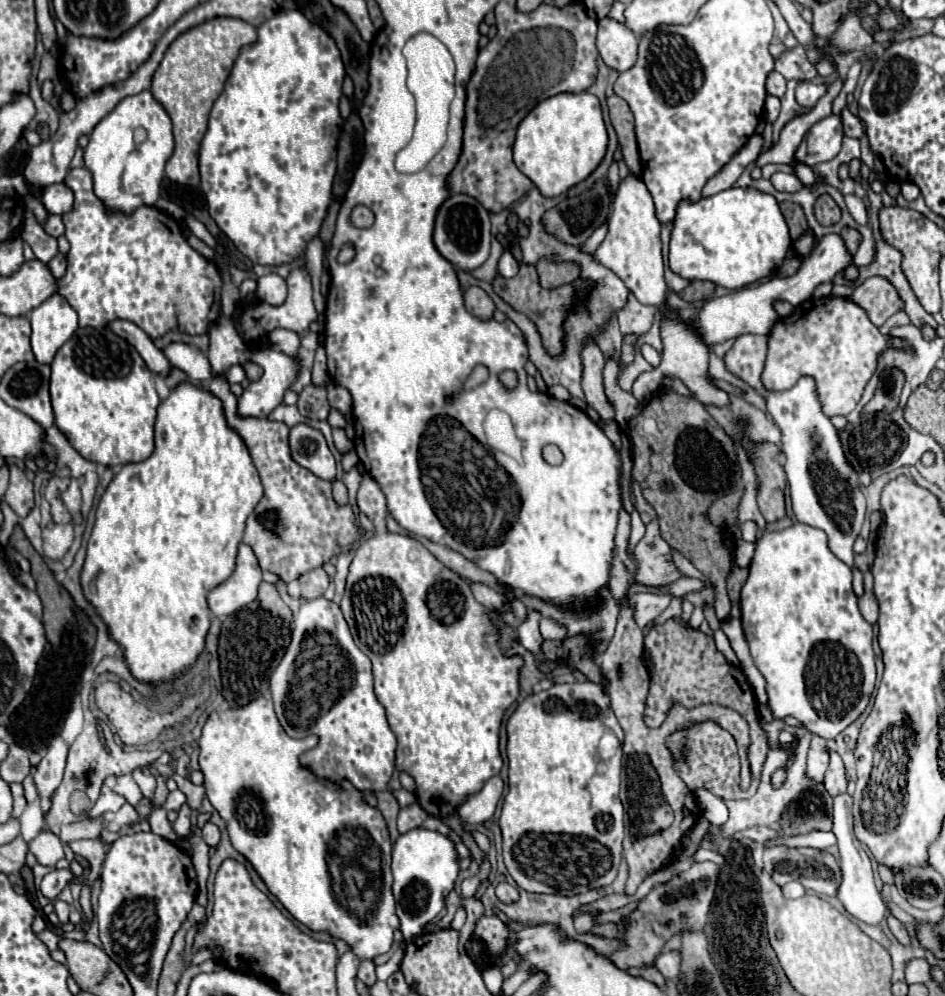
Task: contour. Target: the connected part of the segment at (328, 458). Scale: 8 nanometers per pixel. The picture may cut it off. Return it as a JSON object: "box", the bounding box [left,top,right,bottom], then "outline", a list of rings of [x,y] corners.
{"box":[289,423,335,481],"outline":[[[301,423],[289,431],[289,451],[293,461],[309,469],[313,475],[335,481],[335,459],[321,431]]]}

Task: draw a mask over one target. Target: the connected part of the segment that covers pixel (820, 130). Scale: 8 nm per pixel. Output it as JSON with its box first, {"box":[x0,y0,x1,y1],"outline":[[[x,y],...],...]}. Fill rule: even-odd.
{"box":[795,115,841,165],"outline":[[[835,115],[825,117],[815,123],[803,137],[801,145],[795,151],[795,161],[803,165],[817,165],[831,161],[841,149],[841,121]]]}

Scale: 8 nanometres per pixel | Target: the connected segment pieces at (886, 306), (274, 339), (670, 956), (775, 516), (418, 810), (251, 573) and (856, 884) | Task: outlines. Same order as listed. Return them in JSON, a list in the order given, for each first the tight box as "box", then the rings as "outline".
[{"box":[851,277,905,327],"outline":[[[871,277],[857,285],[851,295],[851,299],[869,313],[869,319],[877,327],[881,327],[893,313],[905,307],[895,288],[888,282],[883,277]]]},{"box":[269,329,301,357],"outline":[[[275,329],[275,331],[271,331],[269,339],[271,339],[273,349],[283,351],[289,357],[293,357],[293,355],[297,357],[297,351],[299,351],[299,345],[301,345],[301,339],[297,337],[297,333],[285,331],[285,329]]]},{"box":[654,950,681,979],"outline":[[[679,950],[663,953],[659,955],[654,966],[665,978],[675,979],[680,972],[681,956]]]},{"box":[743,441,787,523],"outline":[[[743,441],[743,443],[749,451],[755,451],[755,465],[757,465],[757,477],[759,477],[759,497],[757,497],[757,501],[759,501],[759,509],[761,509],[763,517],[769,523],[787,517],[785,515],[785,487],[787,487],[787,481],[785,481],[785,471],[779,463],[779,447],[761,445],[759,449],[755,449],[755,447],[747,445],[747,441]]]},{"box":[397,801,427,833],"outline":[[[415,801],[415,803],[407,805],[407,807],[401,807],[401,811],[399,811],[399,821],[397,821],[397,829],[399,829],[399,833],[405,833],[405,831],[409,831],[409,829],[419,827],[425,819],[427,819],[425,809]]]},{"box":[207,543,261,617],"outline":[[[241,543],[233,575],[225,583],[217,585],[207,597],[211,613],[215,617],[231,615],[237,609],[253,603],[257,599],[259,583],[261,583],[261,567],[257,563],[257,557],[253,549],[249,549],[249,545]]]},{"box":[833,793,886,925],"outline":[[[847,793],[837,795],[833,801],[833,833],[837,837],[837,845],[839,845],[839,853],[841,853],[841,871],[843,871],[843,881],[841,881],[837,899],[841,901],[841,905],[847,909],[847,913],[851,917],[855,917],[867,925],[879,925],[881,919],[885,917],[886,905],[881,899],[879,889],[875,887],[871,861],[853,833],[851,807],[853,807],[853,801],[851,801],[851,795],[847,795]]]}]

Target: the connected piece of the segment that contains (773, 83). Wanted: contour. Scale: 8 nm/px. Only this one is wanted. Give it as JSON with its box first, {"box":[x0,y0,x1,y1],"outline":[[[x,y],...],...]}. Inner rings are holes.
{"box":[767,71,785,97],"outline":[[[777,71],[769,73],[769,77],[767,77],[767,93],[775,95],[775,97],[781,97],[785,93],[785,79],[783,79],[781,73],[777,73]]]}

